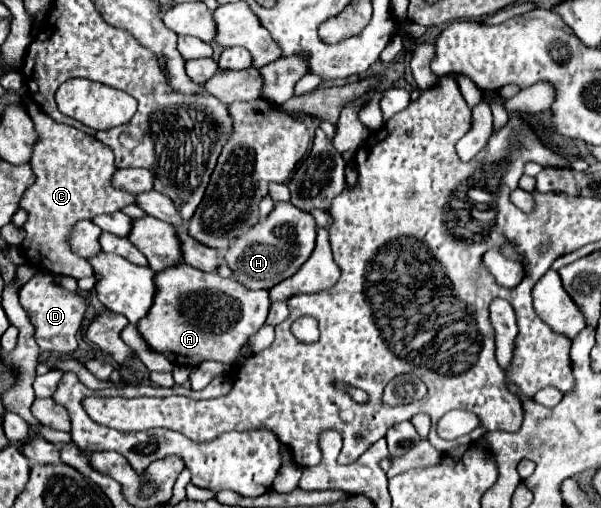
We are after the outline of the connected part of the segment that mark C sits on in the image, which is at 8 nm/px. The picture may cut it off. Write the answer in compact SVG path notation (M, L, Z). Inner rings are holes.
M23 94L23 102L27 104L27 112L37 128L37 140L31 156L31 168L37 180L23 192L19 202L19 208L27 212L21 252L27 264L39 272L49 272L53 276L71 276L75 280L93 276L89 262L73 254L67 244L71 226L79 220L91 220L97 214L117 212L123 206L133 204L135 196L111 188L115 156L107 144L73 126L57 124L55 120L45 116L33 100L29 100L29 94Z

